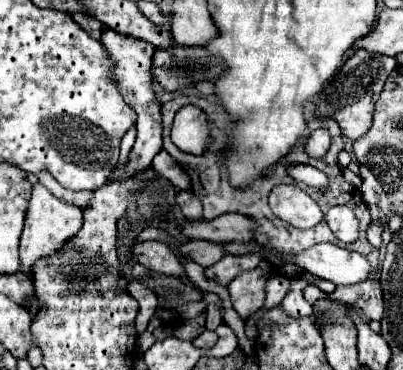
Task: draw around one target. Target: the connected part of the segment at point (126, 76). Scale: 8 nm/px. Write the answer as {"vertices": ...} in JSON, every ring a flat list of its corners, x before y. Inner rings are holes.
{"vertices":[[104,28,104,32,102,32,102,46,104,46,106,54,112,58,112,80,116,82,120,94,124,96,124,102,128,102,128,106,132,106,132,110,138,114,138,120,136,120,138,136,136,136,136,144,130,150,130,156,126,162,126,178,132,178,134,174,146,170,152,164,152,158,162,150,160,104,152,90,154,82,150,78,150,64,152,64,152,54,156,48,150,42,144,42,138,38,128,38,110,28]]}

